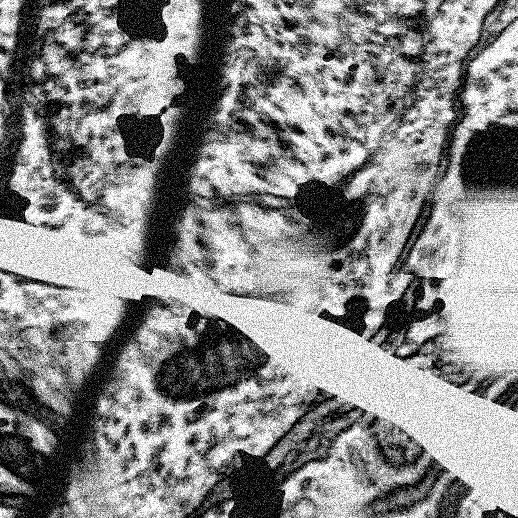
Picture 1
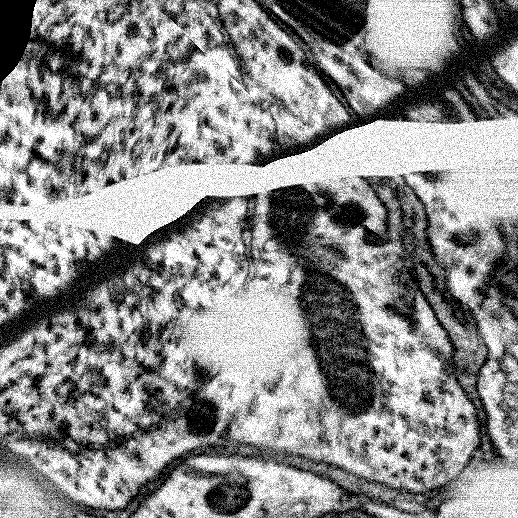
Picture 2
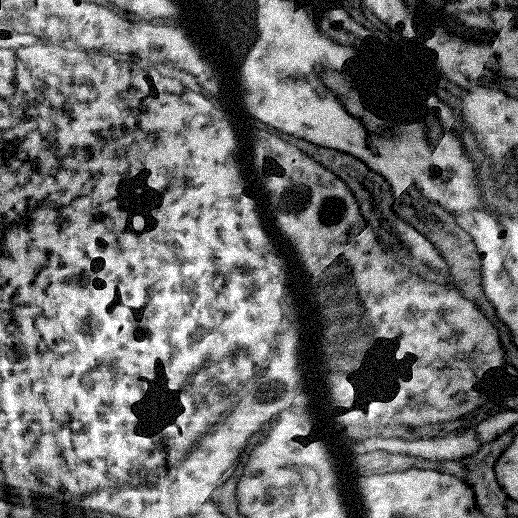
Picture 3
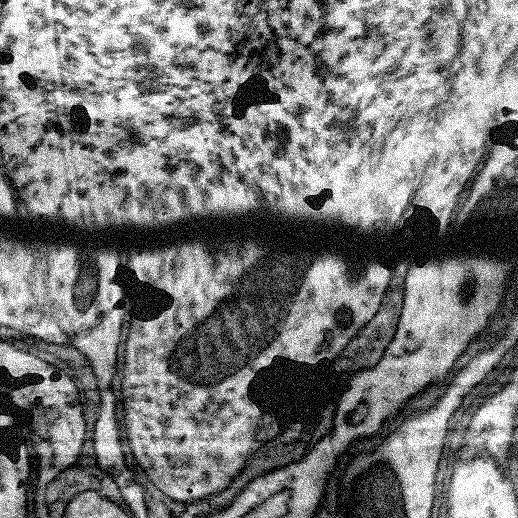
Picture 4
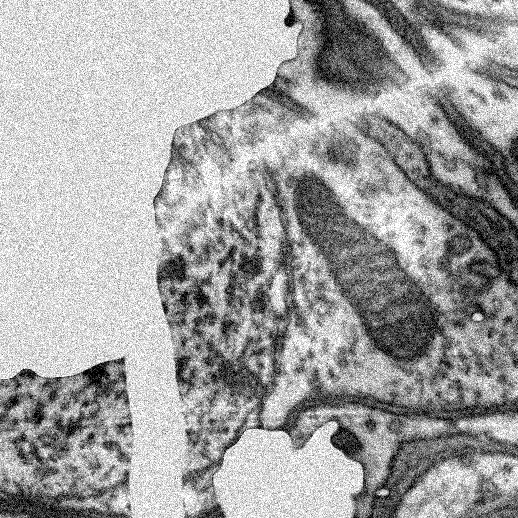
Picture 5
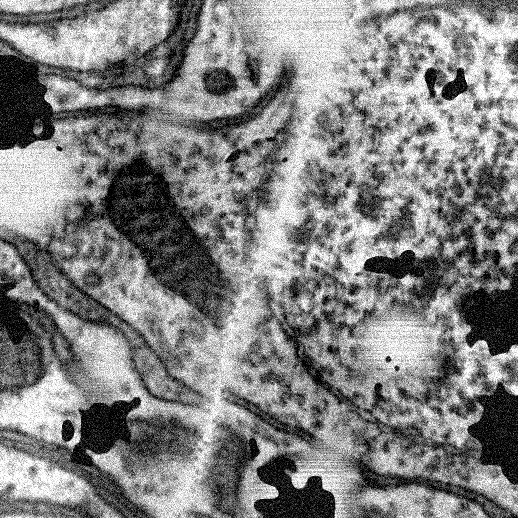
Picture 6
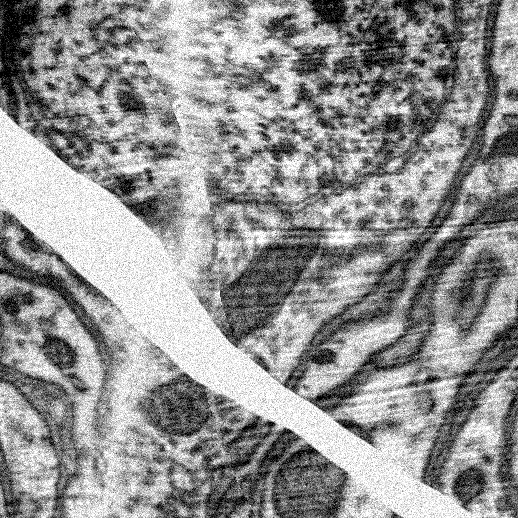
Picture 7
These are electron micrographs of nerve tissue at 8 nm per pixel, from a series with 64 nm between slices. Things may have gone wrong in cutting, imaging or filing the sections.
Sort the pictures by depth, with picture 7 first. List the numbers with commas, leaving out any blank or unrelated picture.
7, 6, 5, 4, 3, 2, 1

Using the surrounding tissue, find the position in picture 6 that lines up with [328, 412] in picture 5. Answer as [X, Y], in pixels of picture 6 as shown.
[224, 110]

